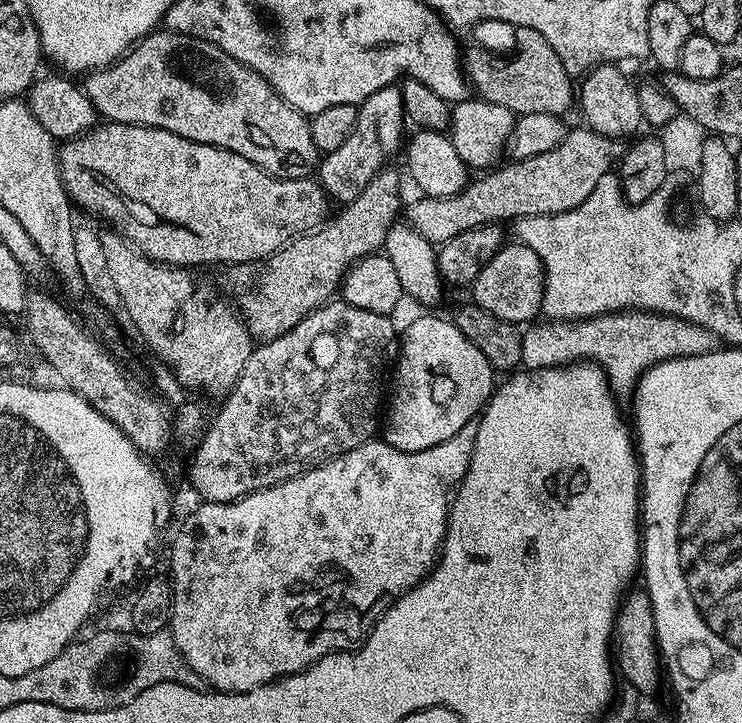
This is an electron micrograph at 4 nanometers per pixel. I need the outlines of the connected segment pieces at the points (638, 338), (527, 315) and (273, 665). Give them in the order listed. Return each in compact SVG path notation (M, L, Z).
M625 310L592 316L588 320L543 323L523 333L523 367L531 370L559 368L573 362L598 364L616 398L631 397L636 391L637 380L656 364L715 352L718 347L717 338L710 330L688 320L679 320L677 316L662 316L655 312Z
M519 242L505 243L504 247L490 258L490 262L484 264L478 278L470 285L470 292L472 292L471 299L486 310L490 310L490 314L517 326L523 325L523 320L528 320L540 312L540 303L544 297L544 264L538 258L538 254L534 254L534 250L530 250L526 245Z
M479 419L466 422L466 426L462 426L462 430L458 430L458 434L454 434L454 438L446 438L446 442L442 442L438 446L430 446L430 450L418 450L417 452L407 452L406 450L398 450L394 446L390 446L383 438L373 438L367 440L362 446L358 446L354 450L350 450L341 456L335 456L333 460L328 460L324 464L318 465L317 468L311 468L309 472L304 472L300 476L295 476L289 480L283 480L281 484L275 484L269 488L263 488L257 492L252 492L249 496L243 496L241 500L235 500L229 504L210 504L207 502L197 503L197 508L185 518L180 524L180 529L176 532L176 537L172 540L172 576L170 575L170 583L172 585L172 619L170 621L170 631L174 642L178 646L178 650L182 654L182 658L186 658L186 662L191 668L199 674L215 691L218 692L249 692L263 684L271 684L280 679L281 676L292 676L295 672L302 672L309 668L314 662L318 662L326 654L331 652L342 652L351 649L353 646L359 645L364 637L372 631L372 627L376 625L381 614L387 610L390 605L397 600L403 592L409 592L414 585L419 584L433 568L436 567L436 561L440 554L440 549L444 543L444 531L448 528L448 509L450 507L450 497L453 495L454 489L464 479L466 470L470 466L470 458L474 454L474 442L478 438Z

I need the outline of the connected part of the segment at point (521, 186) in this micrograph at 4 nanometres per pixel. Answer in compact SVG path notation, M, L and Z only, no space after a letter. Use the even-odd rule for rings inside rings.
M579 126L565 131L562 142L554 146L554 150L546 150L546 154L534 154L525 160L512 160L508 164L501 163L491 170L485 171L473 179L464 189L453 196L425 196L421 195L408 208L406 222L415 232L422 234L422 238L429 240L433 246L444 244L454 234L462 234L462 230L474 230L474 226L483 224L500 224L509 220L515 222L524 220L528 216L557 216L563 212L574 210L594 194L594 186L598 186L603 176L613 171L618 160L618 152L612 149L613 141L607 136L598 134L593 128Z

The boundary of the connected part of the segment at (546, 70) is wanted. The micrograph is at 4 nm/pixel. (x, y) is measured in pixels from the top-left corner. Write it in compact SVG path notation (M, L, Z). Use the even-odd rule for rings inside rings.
M516 28L516 49L509 56L499 56L496 52L491 52L488 48L467 48L462 52L462 67L464 75L468 78L471 91L479 99L486 102L494 102L494 106L506 106L513 116L525 116L526 114L554 114L558 117L565 115L564 111L574 104L574 80L570 75L566 62L558 54L554 54L554 46L538 34L538 30L529 28Z

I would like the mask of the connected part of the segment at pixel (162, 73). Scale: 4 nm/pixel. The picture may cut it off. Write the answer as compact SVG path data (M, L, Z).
M167 30L153 31L135 46L129 48L115 64L109 64L106 68L98 68L94 72L87 73L83 77L82 87L84 93L90 98L90 102L96 108L97 113L105 121L113 124L141 124L142 126L150 126L151 128L170 130L170 134L178 134L187 140L225 148L234 154L242 154L242 158L254 162L263 172L269 172L271 176L280 176L283 180L303 180L311 177L317 171L322 159L322 153L317 148L314 138L310 134L309 117L305 116L303 112L298 111L294 106L286 103L257 72L250 70L242 62L230 58L230 54L226 54L218 46L214 46L205 40L197 40L193 37L183 36L177 32L169 32Z

